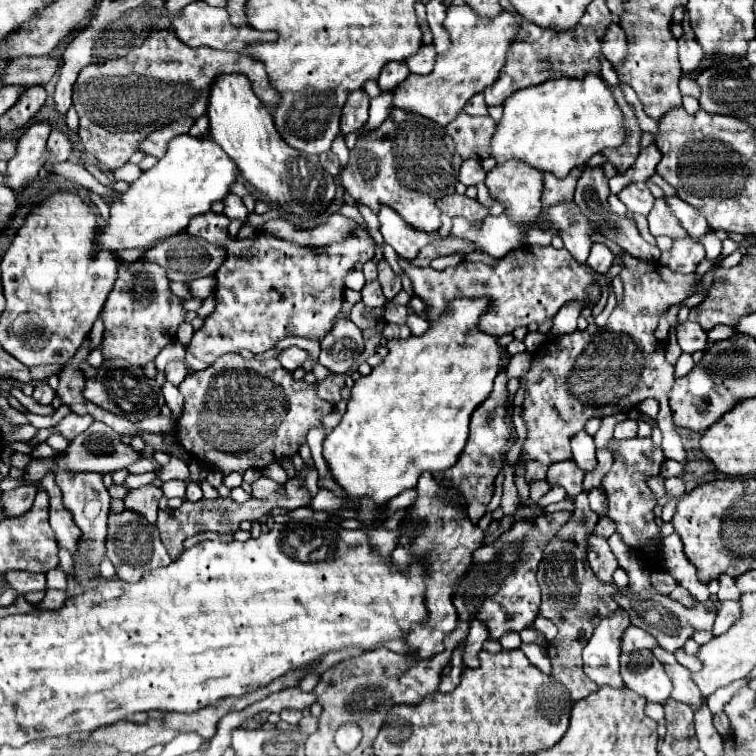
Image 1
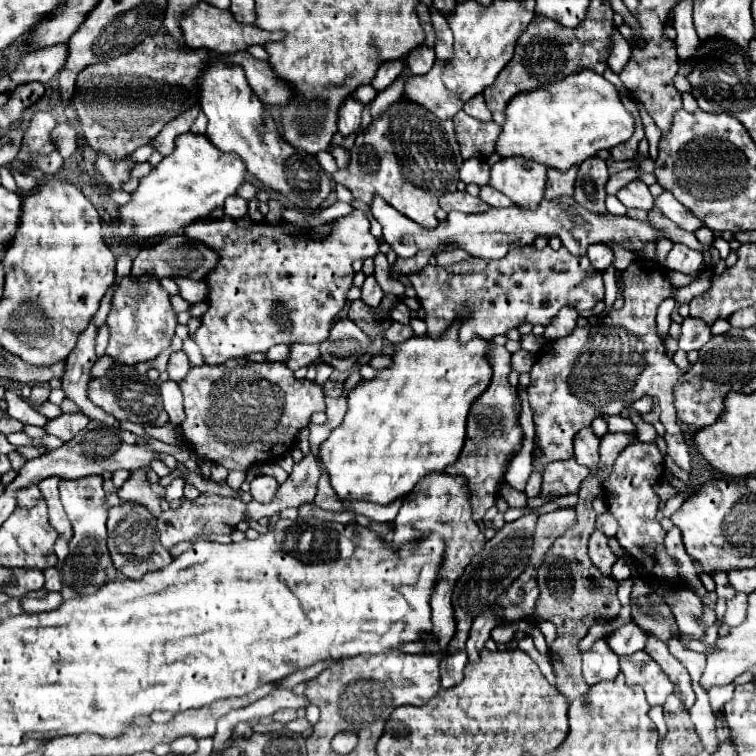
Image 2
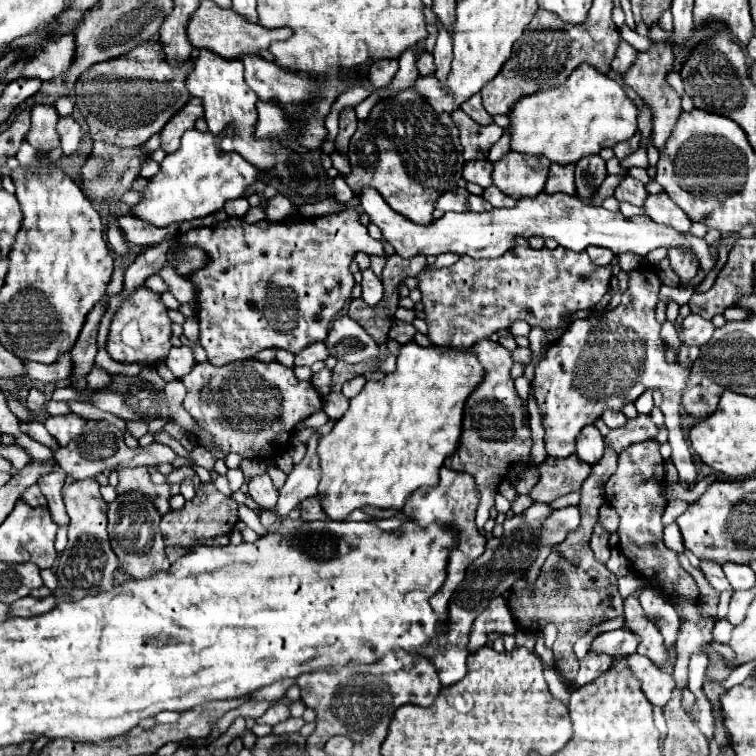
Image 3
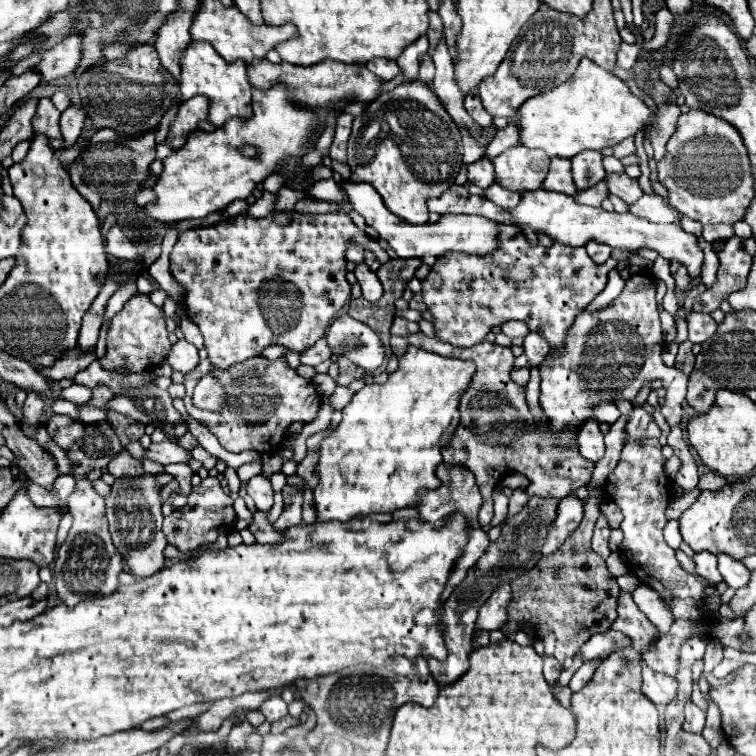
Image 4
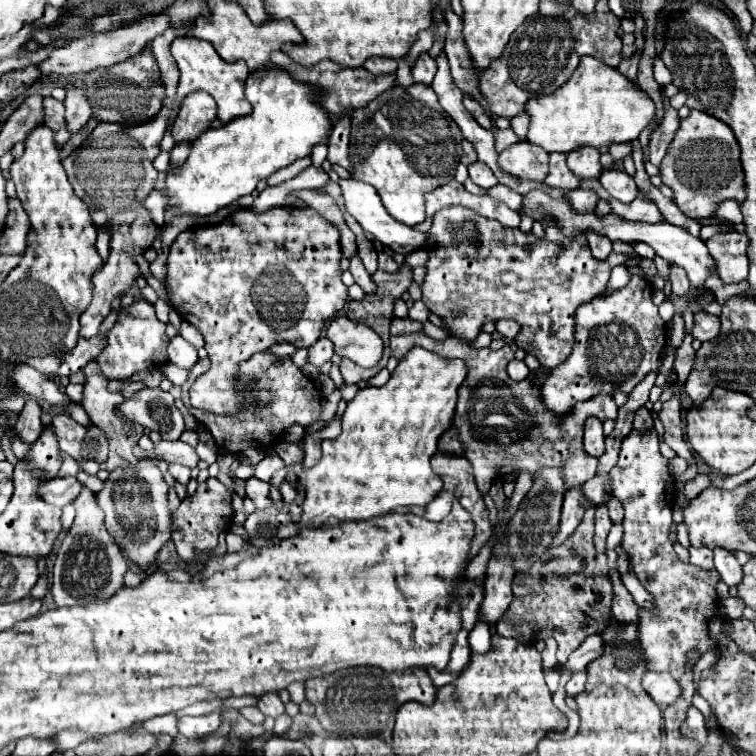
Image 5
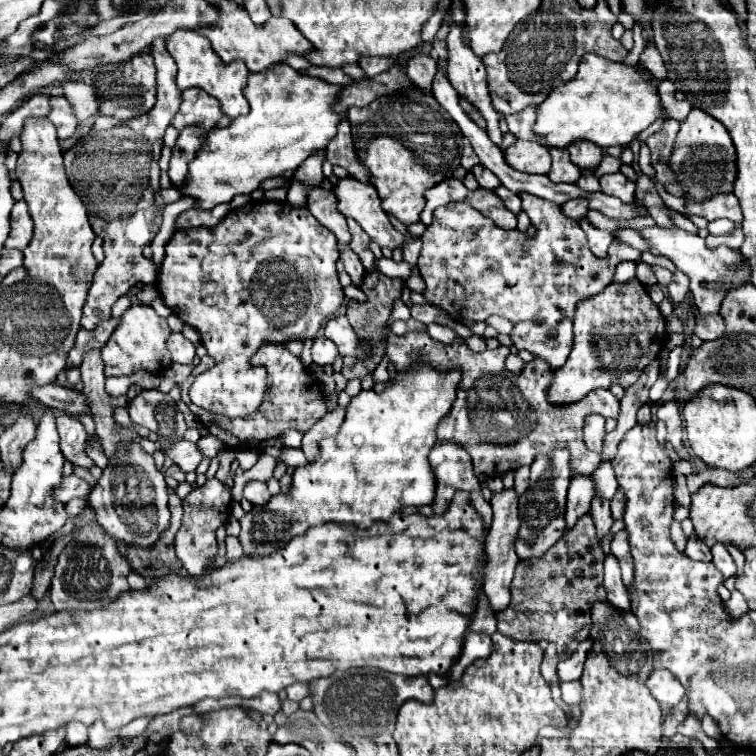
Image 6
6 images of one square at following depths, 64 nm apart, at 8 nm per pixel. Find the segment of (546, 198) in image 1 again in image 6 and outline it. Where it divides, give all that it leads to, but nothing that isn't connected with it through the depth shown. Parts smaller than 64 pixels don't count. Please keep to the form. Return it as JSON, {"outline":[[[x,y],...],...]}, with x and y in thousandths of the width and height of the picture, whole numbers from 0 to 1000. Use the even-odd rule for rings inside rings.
{"outline":[[[728,196],[728,204],[730,204],[730,225],[728,225],[725,235],[733,241],[759,243],[770,228],[767,228],[767,222],[762,222],[762,217],[757,217],[751,198],[749,196]]]}

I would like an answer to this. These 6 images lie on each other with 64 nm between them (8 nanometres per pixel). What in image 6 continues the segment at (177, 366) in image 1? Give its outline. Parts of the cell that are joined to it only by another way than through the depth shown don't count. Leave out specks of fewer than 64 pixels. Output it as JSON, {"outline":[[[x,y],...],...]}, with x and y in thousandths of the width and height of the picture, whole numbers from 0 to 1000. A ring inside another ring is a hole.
{"outline":[[[238,439],[225,442],[225,447],[220,450],[220,458],[228,468],[228,479],[254,481],[257,471],[259,471],[259,458],[249,447],[243,447],[243,442],[238,442]]]}

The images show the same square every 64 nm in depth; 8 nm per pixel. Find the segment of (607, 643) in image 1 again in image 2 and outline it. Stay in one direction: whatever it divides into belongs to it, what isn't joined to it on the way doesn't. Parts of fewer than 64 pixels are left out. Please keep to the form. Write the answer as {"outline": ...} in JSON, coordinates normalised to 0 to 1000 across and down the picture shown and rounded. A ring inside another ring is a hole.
{"outline":[[[799,844],[788,847],[786,854],[778,862],[772,862],[772,870],[770,870],[772,902],[788,905],[794,899],[807,899],[807,897],[815,897],[817,889],[820,889],[817,868],[804,857]]]}

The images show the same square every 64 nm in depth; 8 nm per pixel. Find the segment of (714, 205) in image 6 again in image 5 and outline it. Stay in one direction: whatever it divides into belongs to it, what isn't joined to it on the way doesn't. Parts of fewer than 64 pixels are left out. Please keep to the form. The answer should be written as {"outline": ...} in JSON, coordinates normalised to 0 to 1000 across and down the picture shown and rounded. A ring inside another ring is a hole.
{"outline":[[[955,265],[944,278],[944,291],[963,291],[979,296],[983,294],[983,284],[978,270],[972,265]]]}

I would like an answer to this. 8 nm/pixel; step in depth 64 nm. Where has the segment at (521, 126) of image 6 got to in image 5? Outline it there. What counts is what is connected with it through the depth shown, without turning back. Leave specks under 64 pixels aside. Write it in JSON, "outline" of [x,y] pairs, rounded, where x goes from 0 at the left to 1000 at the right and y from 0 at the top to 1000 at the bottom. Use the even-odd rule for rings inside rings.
{"outline":[[[688,151],[688,153],[680,153],[675,159],[675,167],[677,172],[683,175],[683,180],[688,185],[696,185],[696,177],[698,177],[698,151]]]}

